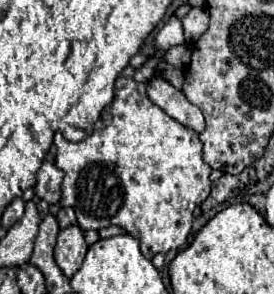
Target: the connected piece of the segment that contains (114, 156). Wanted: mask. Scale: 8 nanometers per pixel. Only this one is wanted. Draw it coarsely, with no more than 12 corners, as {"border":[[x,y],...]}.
{"border":[[115,81],[91,137],[55,133],[59,205],[183,247],[213,169],[199,135]]}

